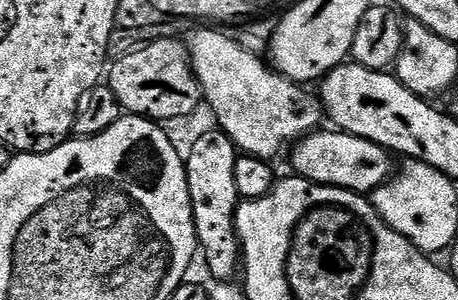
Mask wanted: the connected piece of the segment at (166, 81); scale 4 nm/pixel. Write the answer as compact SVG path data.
M179 38L158 40L149 46L145 46L145 50L137 50L137 54L125 54L125 58L114 61L110 65L109 76L111 72L111 80L109 80L109 87L114 90L124 109L130 115L146 116L148 120L156 122L179 120L182 116L197 111L199 103L204 103L203 87L199 85L199 79L195 76L194 69L191 68L191 53L188 45L184 41L182 44L181 41L182 39Z

